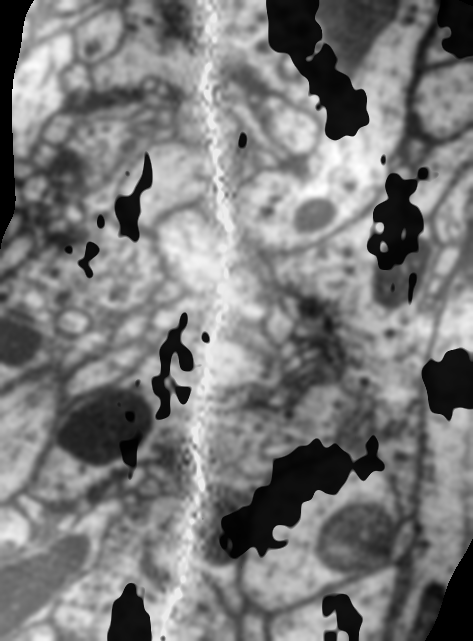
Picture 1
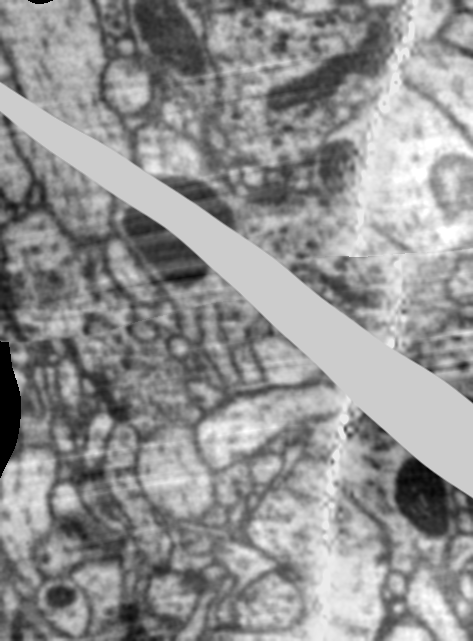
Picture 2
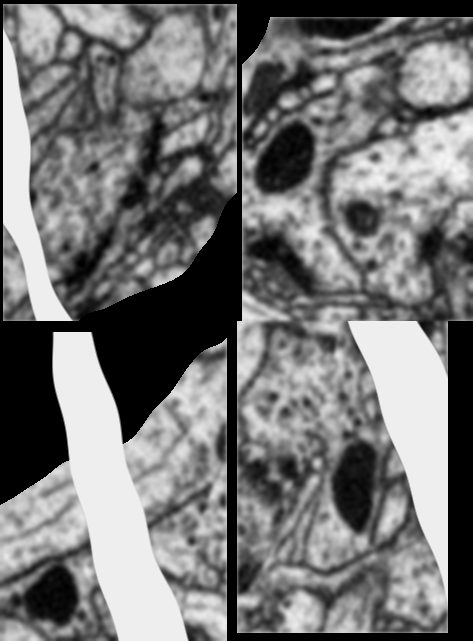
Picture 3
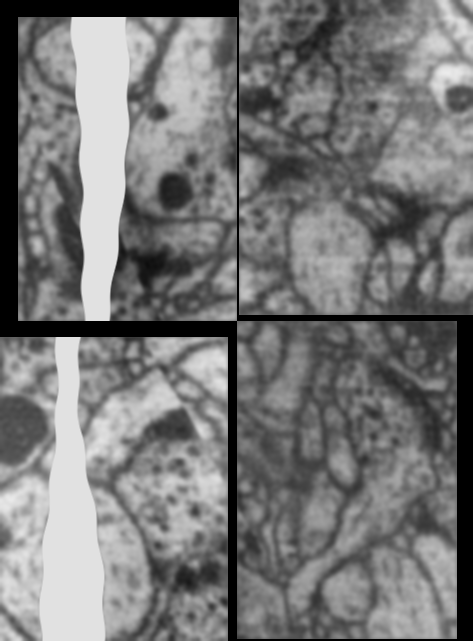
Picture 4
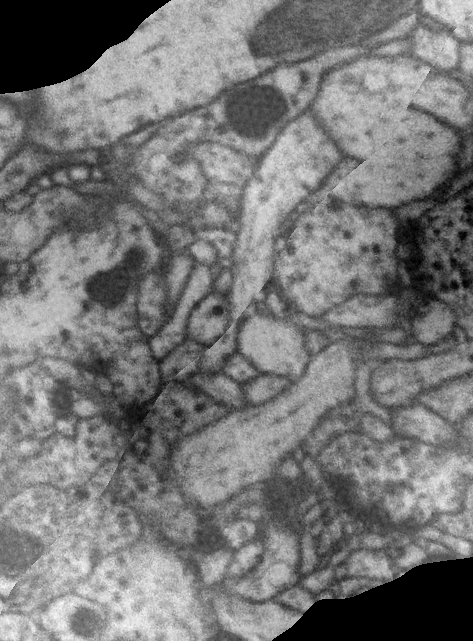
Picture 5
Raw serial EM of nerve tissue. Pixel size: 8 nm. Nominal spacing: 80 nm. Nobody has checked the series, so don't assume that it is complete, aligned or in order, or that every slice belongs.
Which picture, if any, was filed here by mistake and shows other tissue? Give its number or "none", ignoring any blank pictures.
none

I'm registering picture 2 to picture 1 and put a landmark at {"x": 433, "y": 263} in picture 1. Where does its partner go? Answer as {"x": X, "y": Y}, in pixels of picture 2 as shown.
{"x": 451, "y": 513}

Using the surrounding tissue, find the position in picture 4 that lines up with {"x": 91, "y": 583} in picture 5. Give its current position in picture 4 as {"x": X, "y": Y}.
{"x": 421, "y": 109}

